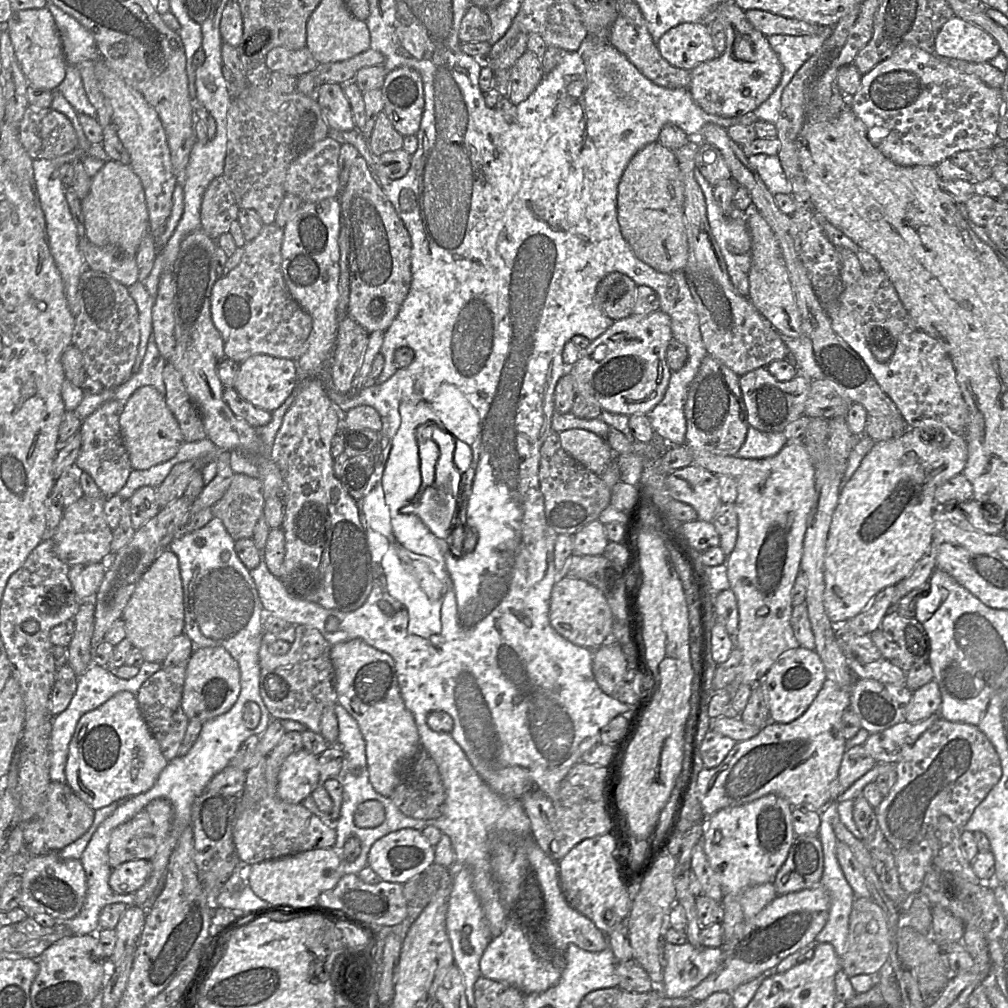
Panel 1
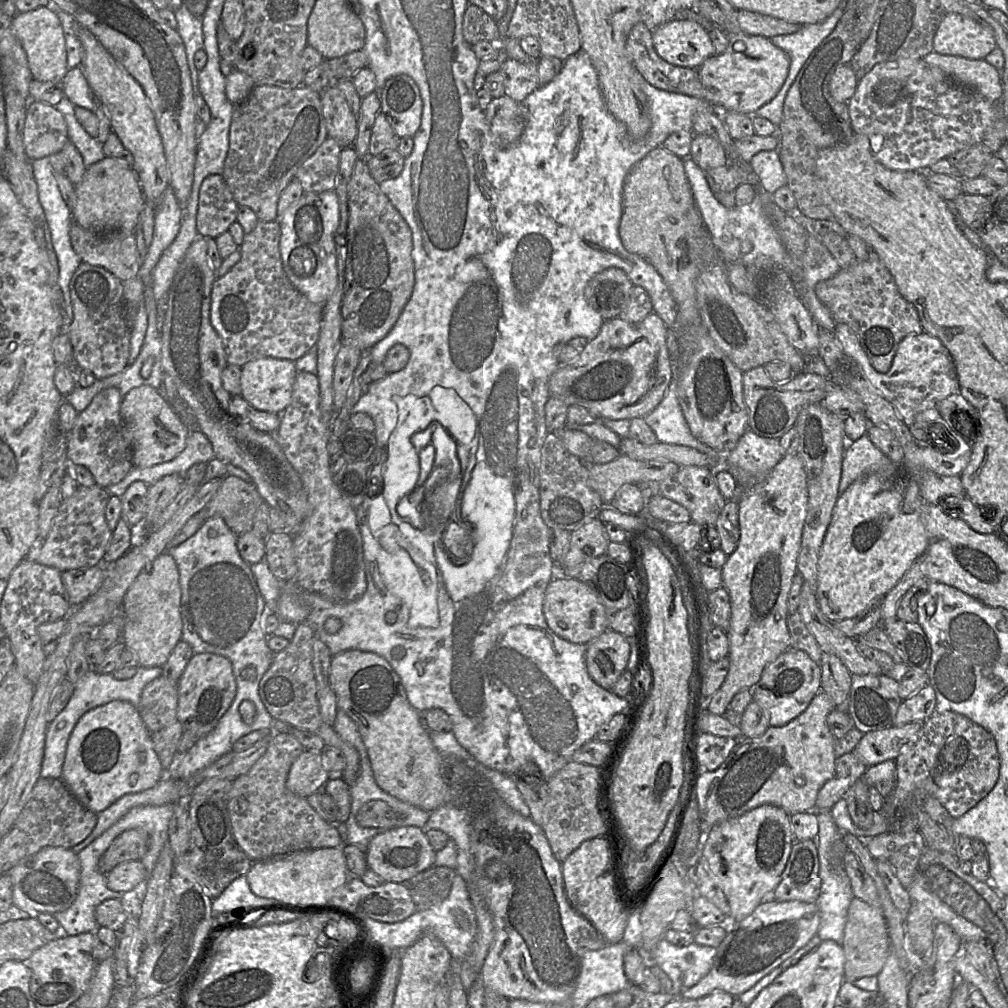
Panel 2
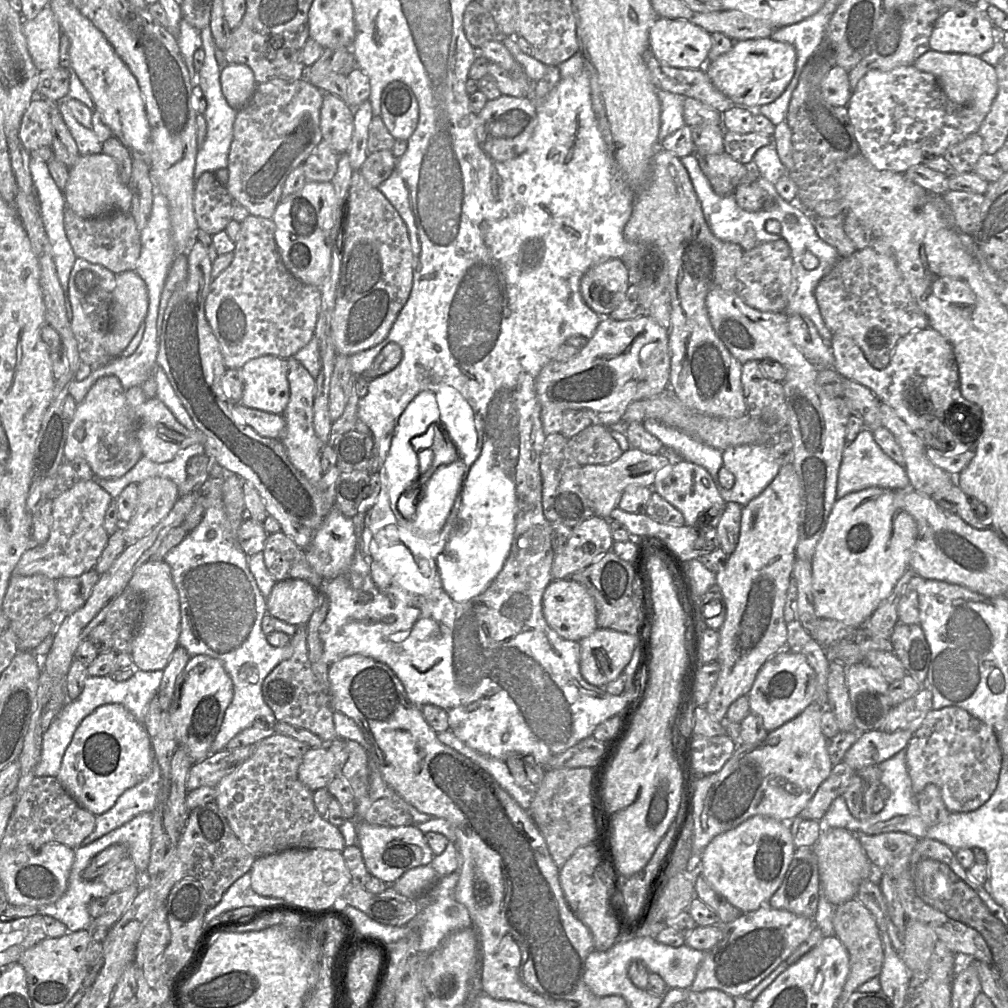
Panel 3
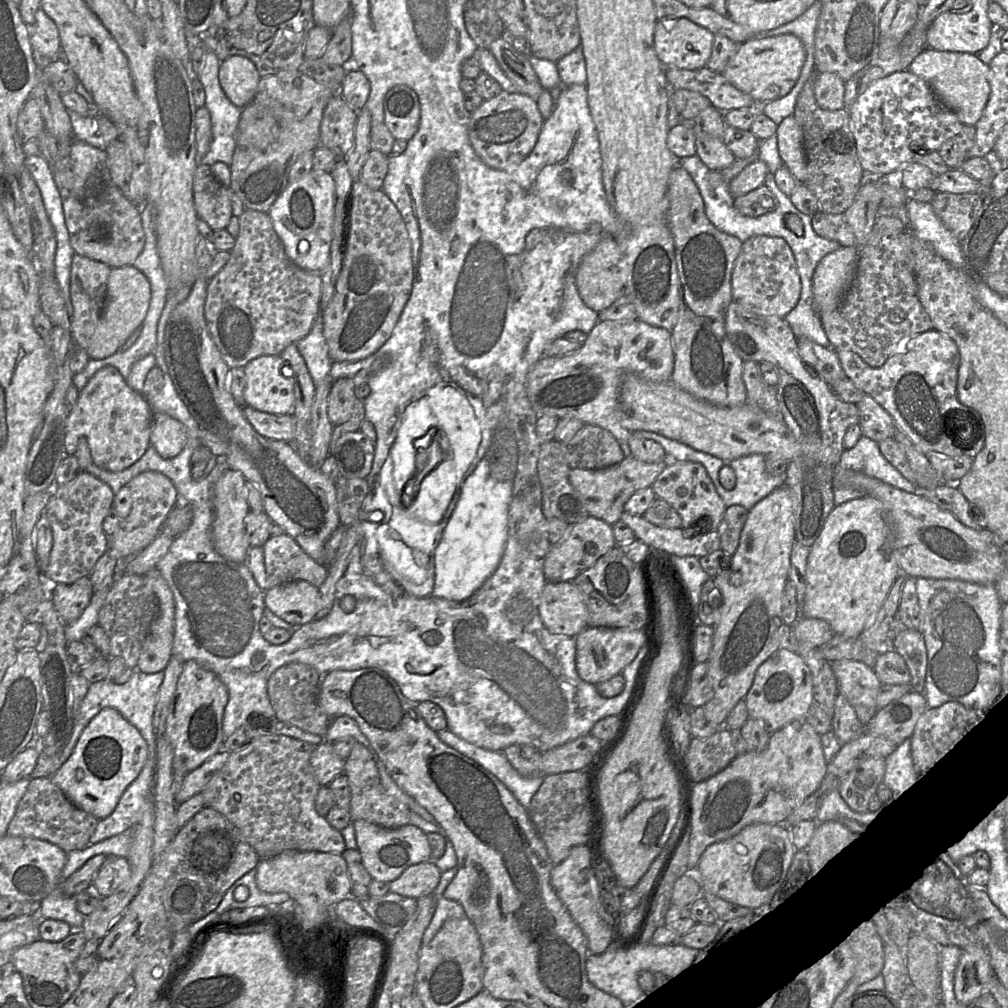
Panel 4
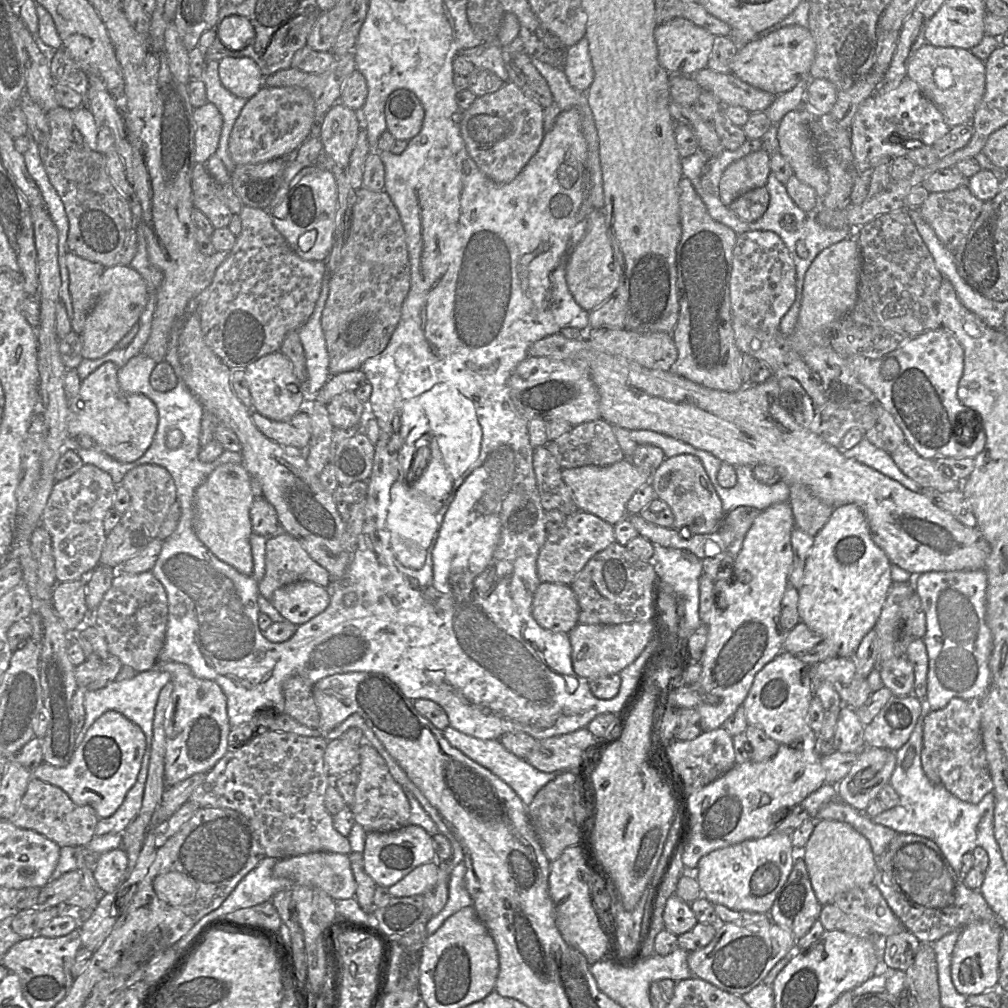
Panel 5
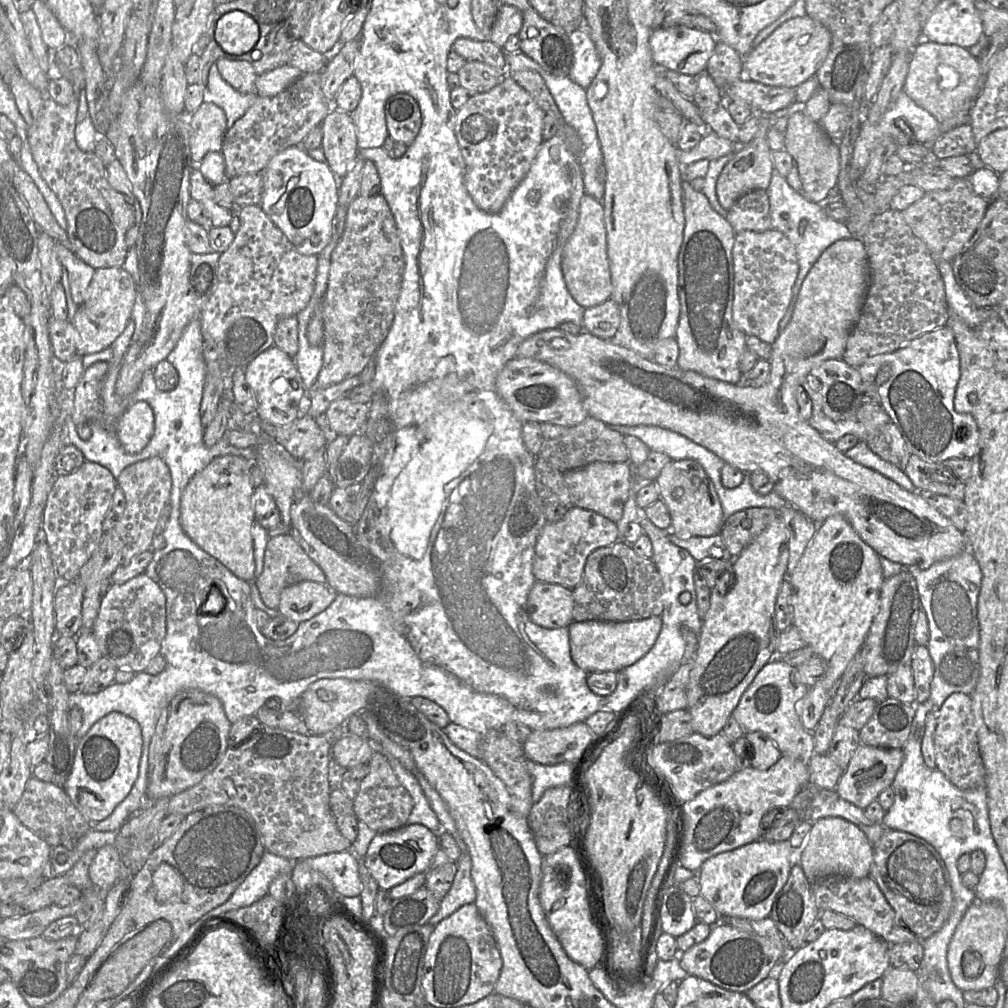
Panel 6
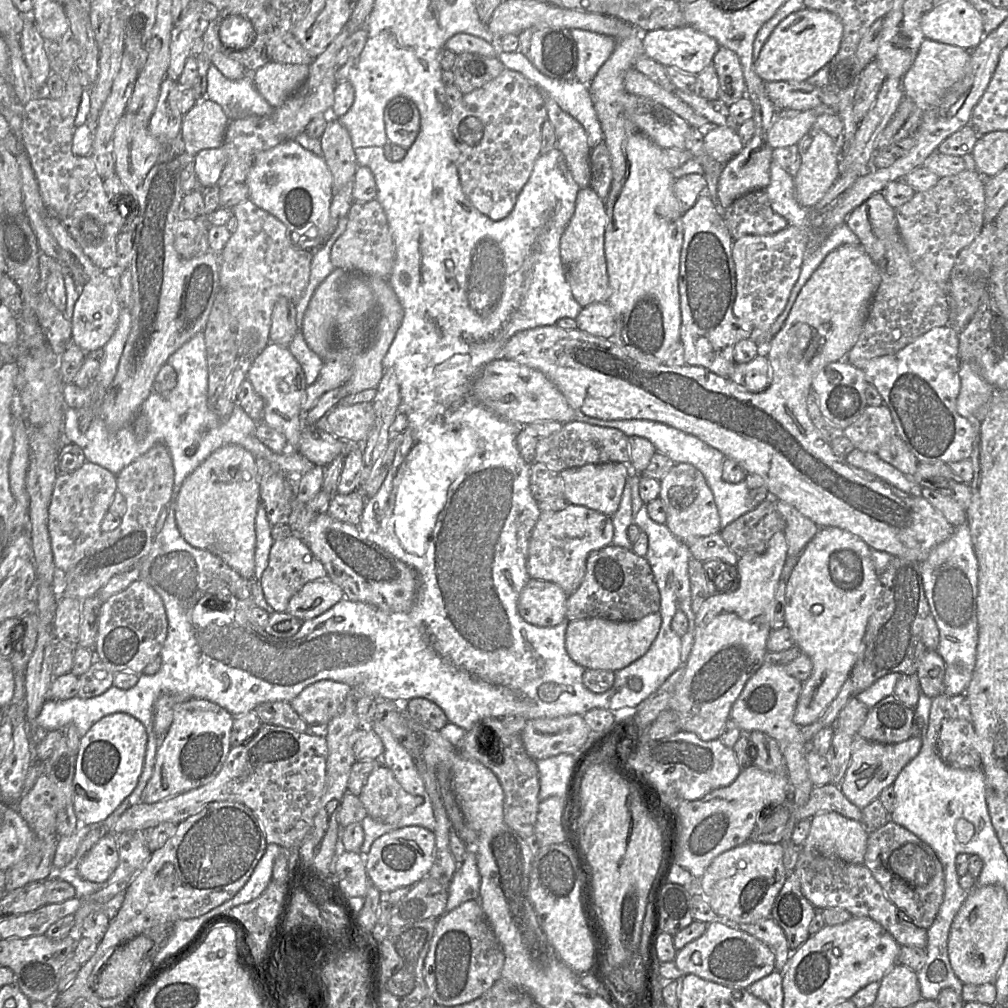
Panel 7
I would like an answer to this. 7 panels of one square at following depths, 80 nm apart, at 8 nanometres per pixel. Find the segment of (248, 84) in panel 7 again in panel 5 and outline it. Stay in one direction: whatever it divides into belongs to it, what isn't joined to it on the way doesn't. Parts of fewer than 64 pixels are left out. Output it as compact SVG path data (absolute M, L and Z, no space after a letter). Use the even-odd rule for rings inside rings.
M216 60L206 63L202 81L205 85L207 101L218 108L223 118L219 144L214 154L220 158L227 171L232 174L236 165L229 154L229 137L237 117L248 100L235 96L223 86L219 78L218 61Z

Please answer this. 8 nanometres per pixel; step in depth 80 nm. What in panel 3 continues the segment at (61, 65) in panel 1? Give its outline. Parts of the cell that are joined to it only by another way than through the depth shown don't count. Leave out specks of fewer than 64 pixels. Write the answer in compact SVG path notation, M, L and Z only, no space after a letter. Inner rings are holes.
M49 6L30 20L23 20L27 49L37 72L60 66L59 48L62 31Z

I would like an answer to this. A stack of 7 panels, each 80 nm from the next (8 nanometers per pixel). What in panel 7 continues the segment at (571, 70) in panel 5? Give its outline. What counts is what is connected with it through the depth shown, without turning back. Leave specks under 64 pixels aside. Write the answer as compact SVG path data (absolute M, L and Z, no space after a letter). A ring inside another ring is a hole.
M571 29L570 32L577 45L575 79L589 85L613 53L616 39L581 29Z

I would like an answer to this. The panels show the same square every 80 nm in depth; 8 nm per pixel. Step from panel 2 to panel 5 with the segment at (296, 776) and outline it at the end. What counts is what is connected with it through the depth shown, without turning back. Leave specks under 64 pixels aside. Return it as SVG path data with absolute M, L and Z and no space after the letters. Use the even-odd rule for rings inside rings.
M340 738L328 741L324 753L328 775L336 779L351 770L357 770L360 763L359 747L345 745Z

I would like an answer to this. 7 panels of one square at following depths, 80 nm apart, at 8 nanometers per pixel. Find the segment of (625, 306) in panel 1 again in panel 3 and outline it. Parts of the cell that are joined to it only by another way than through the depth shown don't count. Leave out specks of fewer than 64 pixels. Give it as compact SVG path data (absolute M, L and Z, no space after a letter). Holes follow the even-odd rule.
M612 258L587 269L580 282L580 292L596 314L609 317L625 299L629 285L627 265L622 259Z

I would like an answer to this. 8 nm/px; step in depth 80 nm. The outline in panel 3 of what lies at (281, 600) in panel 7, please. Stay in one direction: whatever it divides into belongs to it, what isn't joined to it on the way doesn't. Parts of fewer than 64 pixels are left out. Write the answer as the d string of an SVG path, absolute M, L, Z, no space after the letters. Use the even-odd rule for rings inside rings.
M283 532L268 535L263 555L265 565L276 582L299 579L319 590L326 580L310 566L305 549Z

